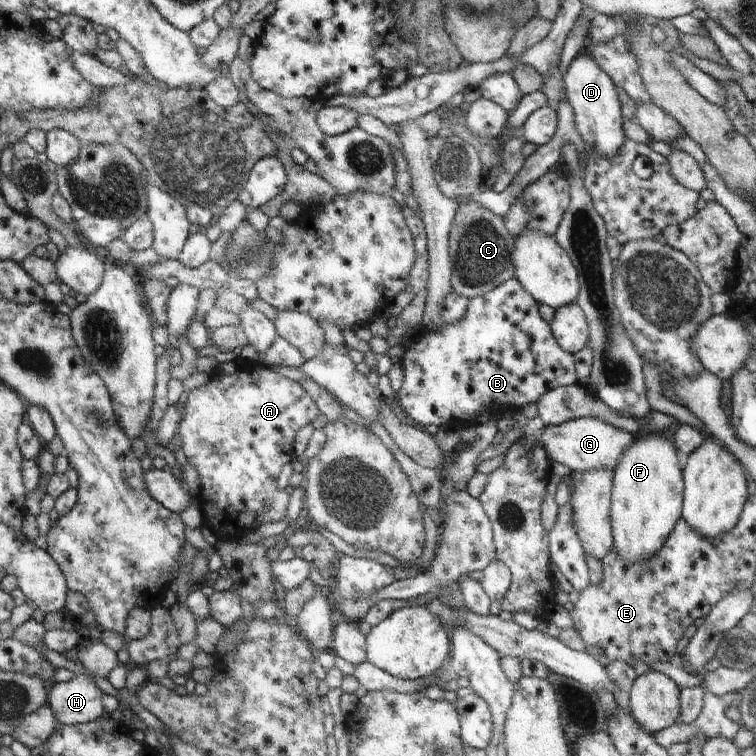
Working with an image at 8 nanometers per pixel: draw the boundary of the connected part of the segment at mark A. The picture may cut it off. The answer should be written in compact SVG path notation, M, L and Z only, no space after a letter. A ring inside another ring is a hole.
M237 357L219 364L209 375L209 381L192 389L186 400L178 429L182 439L180 447L187 462L196 468L200 477L201 487L196 501L206 517L204 526L214 531L218 539L237 542L261 523L278 522L287 515L290 495L279 487L278 477L287 463L297 459L293 449L296 433L311 424L320 412L300 383L262 365L258 360ZM264 500L272 502L270 508L264 507Z

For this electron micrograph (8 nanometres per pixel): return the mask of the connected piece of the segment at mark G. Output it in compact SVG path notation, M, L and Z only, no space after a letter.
M582 417L559 425L546 425L539 441L552 462L560 462L572 471L582 472L597 468L603 471L603 468L607 468L613 472L620 455L632 444L633 438L628 431L609 425L600 419Z

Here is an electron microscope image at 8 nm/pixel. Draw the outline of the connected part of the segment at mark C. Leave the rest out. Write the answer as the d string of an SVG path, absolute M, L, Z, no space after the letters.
M466 201L459 205L454 215L449 232L449 259L451 262L451 287L456 294L473 299L486 294L500 286L504 281L513 278L513 262L510 258L513 251L513 236L505 227L501 216L476 201Z

